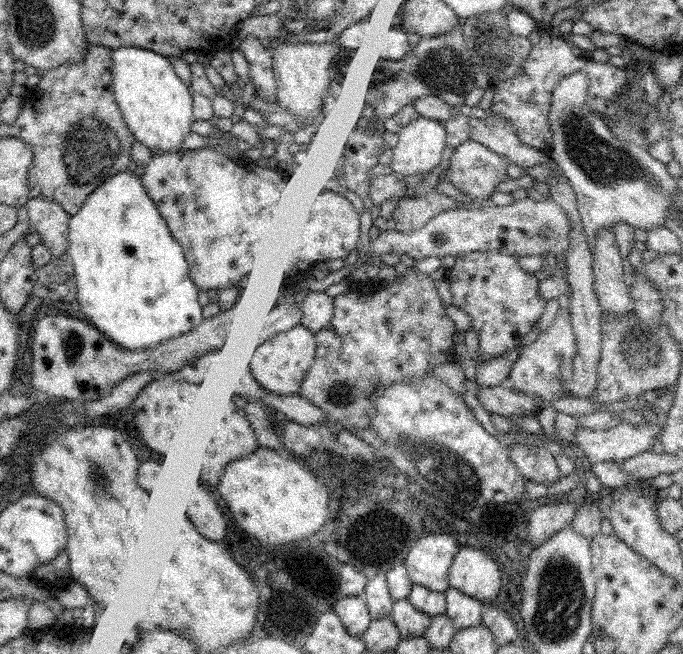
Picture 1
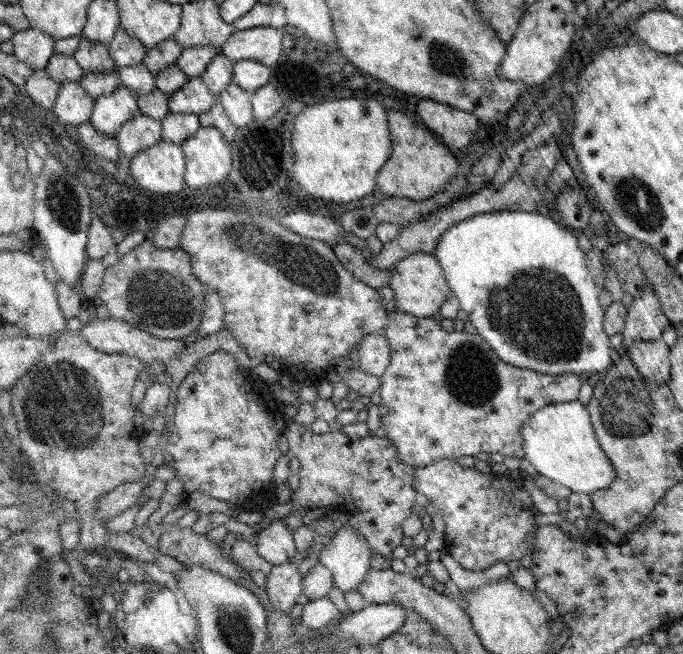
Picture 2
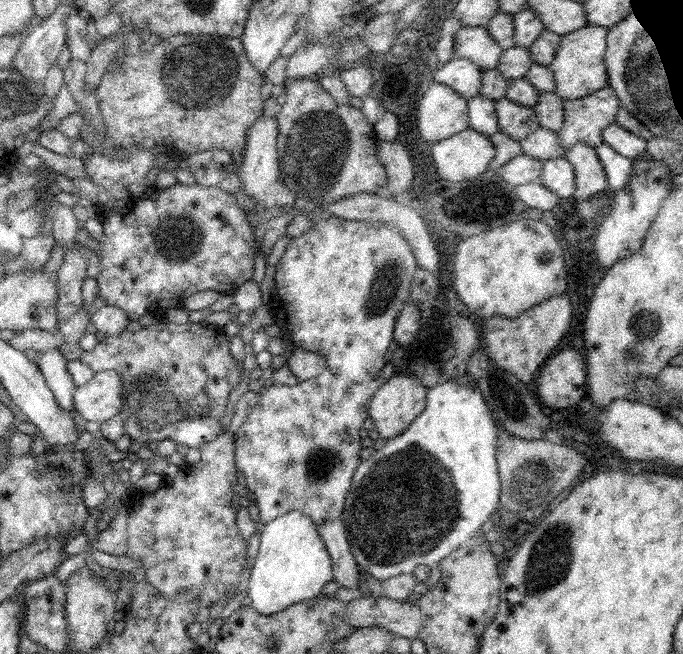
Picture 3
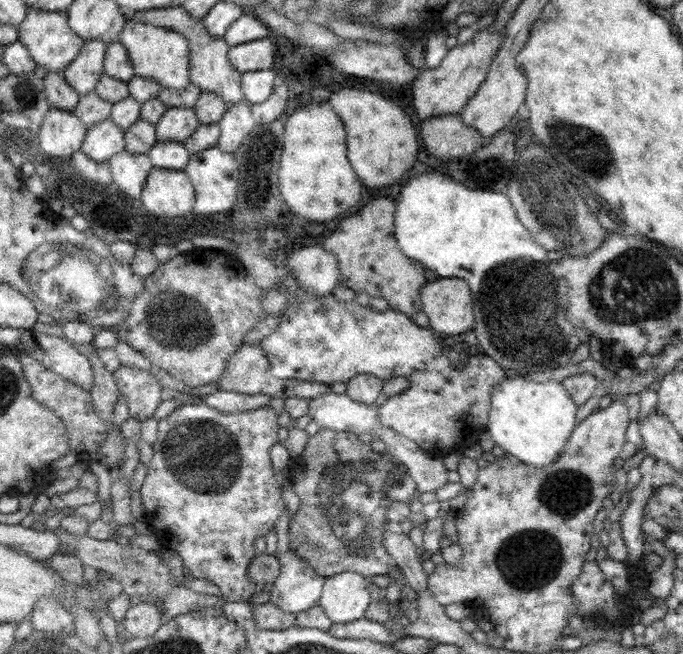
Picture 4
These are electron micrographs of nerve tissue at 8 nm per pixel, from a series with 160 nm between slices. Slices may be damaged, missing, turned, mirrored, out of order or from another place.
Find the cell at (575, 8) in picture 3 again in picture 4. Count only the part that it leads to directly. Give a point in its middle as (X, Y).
(85, 75)

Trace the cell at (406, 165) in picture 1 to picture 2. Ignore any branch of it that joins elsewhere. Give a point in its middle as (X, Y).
(347, 556)

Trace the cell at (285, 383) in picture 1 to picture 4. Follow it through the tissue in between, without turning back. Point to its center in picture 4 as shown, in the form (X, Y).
(448, 303)

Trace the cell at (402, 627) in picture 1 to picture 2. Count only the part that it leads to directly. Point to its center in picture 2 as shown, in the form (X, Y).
(196, 98)

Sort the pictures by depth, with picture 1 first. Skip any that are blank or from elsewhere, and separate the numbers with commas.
1, 2, 3, 4

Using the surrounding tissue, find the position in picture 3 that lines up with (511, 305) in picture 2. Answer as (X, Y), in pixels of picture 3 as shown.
(407, 485)

